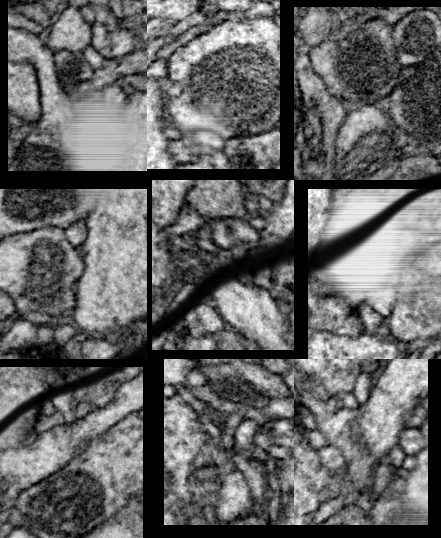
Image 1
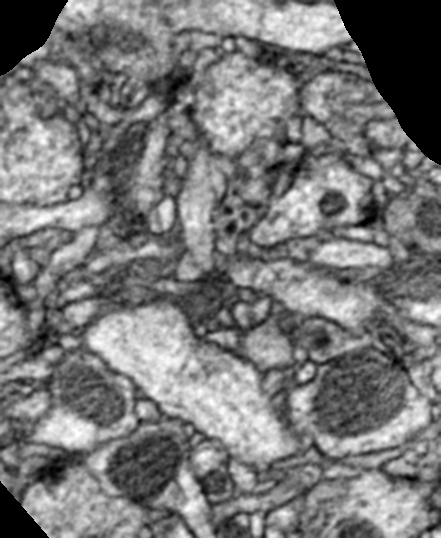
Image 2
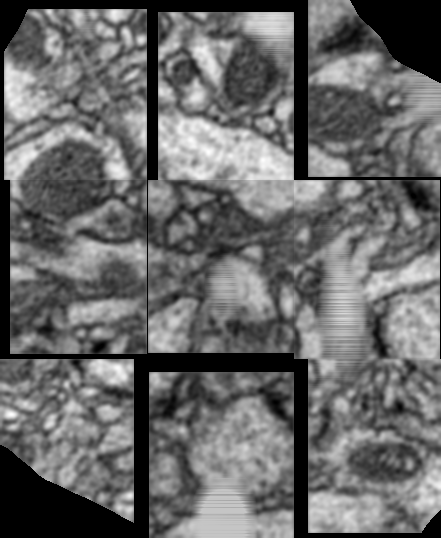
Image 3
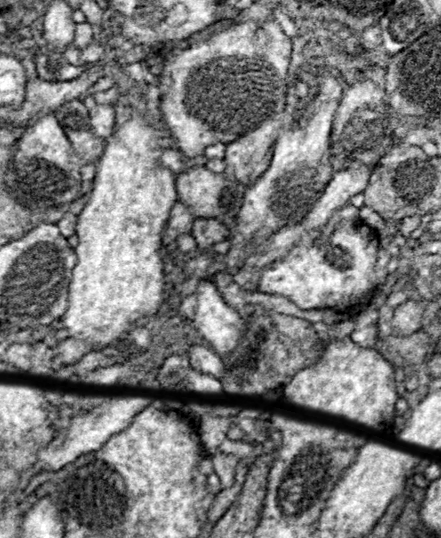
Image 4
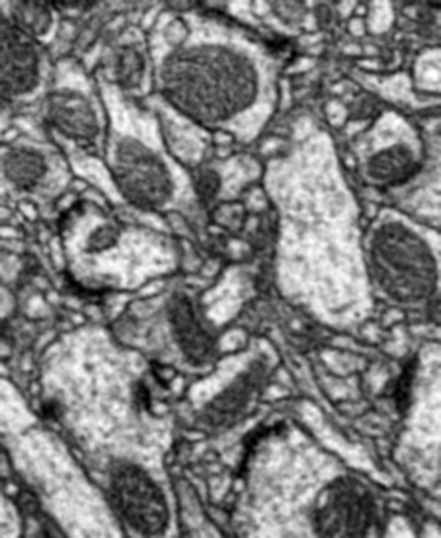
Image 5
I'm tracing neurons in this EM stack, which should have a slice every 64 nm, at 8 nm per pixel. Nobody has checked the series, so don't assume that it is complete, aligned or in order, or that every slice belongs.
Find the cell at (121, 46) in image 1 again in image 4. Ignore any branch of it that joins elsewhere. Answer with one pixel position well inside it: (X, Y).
(92, 54)

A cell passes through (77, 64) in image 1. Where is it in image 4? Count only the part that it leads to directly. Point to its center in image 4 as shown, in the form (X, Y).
(55, 67)

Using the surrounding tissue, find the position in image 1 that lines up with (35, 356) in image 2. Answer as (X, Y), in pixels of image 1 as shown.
(27, 345)

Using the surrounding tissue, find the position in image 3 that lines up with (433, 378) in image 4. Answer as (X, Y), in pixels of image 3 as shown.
(175, 512)

